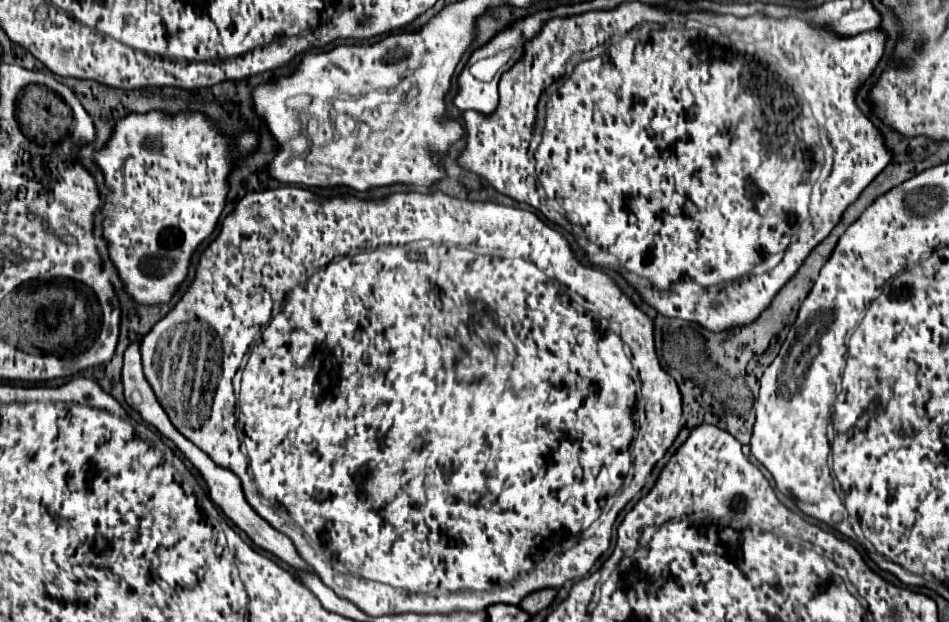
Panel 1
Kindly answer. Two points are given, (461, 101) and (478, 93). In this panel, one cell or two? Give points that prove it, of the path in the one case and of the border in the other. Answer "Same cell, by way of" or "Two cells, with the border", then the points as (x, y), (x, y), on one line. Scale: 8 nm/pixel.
Same cell, by way of (469, 100)

